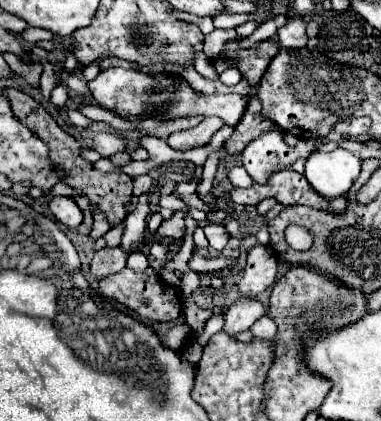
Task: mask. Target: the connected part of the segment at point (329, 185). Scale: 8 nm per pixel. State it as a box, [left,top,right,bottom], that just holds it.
[304,148,360,198]

